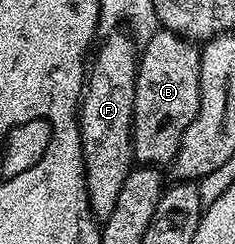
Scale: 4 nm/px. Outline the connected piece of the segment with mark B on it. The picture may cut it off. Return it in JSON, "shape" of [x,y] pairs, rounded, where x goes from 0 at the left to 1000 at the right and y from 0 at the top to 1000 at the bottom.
{"shape":[[[681,119],[621,160],[600,225],[583,246],[583,299],[574,307],[574,422],[566,426],[566,635],[579,668],[664,689],[723,684],[740,664],[770,557],[787,557],[787,525],[821,508],[838,475],[838,443],[855,410],[855,262],[847,230],[851,193],[834,176],[800,172],[766,139],[736,139],[719,123]]]}

